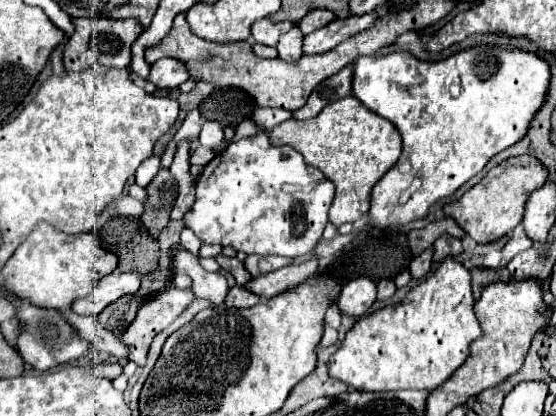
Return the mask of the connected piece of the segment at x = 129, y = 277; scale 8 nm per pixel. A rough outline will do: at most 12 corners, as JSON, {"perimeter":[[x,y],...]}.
{"perimeter":[[115,270],[101,278],[75,314],[97,316],[123,294],[139,290],[137,272]]}

